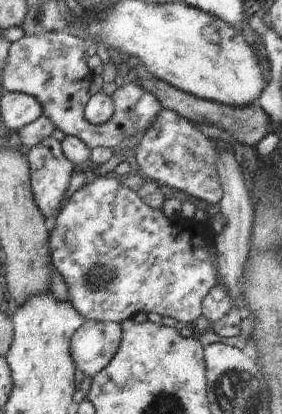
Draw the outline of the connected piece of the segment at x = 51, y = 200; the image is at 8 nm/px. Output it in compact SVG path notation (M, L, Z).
M46 137L26 153L31 166L34 200L46 218L56 218L75 164L66 158L61 142L54 137Z

